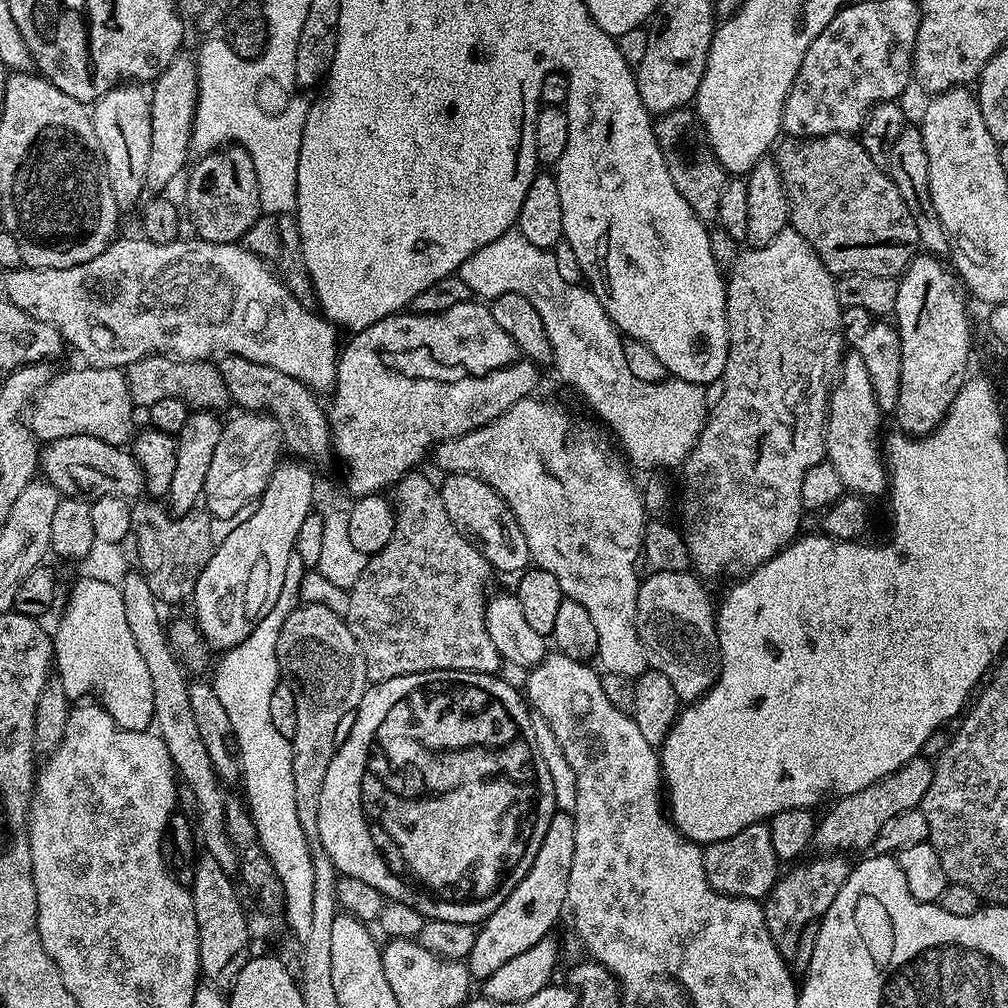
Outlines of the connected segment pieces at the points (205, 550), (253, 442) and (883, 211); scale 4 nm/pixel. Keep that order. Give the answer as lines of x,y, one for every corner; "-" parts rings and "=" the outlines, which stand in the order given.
136,502
132,504
132,513
130,514
130,536
134,541
136,539
136,560
138,563
139,571
144,573
144,577
146,578
146,582
150,582
150,590
154,590
154,594
156,595
157,601
163,602
164,600
168,604
176,604
179,600
187,601
193,590
196,588
196,583
198,582
198,578
202,574
202,570
206,570
206,562
210,562
210,558
212,557
212,550
214,545
211,542
210,538
210,526
213,517
209,515
207,511
204,510
193,510
190,512
186,512
181,516
177,516
173,514
163,503
160,502
148,502
152,504
140,504
144,502
=
244,410
225,423
222,438
214,449
214,459
206,473
206,486
202,497
207,511
213,517
235,516
246,502
260,499
266,490
270,474
282,459
282,437
278,422
271,414
260,410
=
843,132
781,139
774,148
774,163
786,190
791,227
802,234
802,238
806,238
806,242
833,276
839,278
851,272
865,272
896,278
918,255
918,226
914,226
914,218
910,218
910,210
906,210
906,202
902,202
898,186
894,186
887,171
876,164
874,158
870,158
855,135

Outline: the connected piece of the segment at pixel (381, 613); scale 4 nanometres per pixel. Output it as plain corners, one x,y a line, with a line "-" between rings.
420,470
402,477
391,489
390,499
396,509
394,534
382,550
368,557
361,577
348,593
346,619
358,646
362,646
369,681
381,684
390,678
430,670
499,673
502,661
486,628
488,583
494,577
492,563
450,522
437,481
423,476

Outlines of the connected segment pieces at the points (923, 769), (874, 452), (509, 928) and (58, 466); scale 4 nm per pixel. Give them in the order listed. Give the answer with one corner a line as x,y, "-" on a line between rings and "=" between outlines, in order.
921,754
903,764
894,774
866,786
866,790
839,797
836,805
824,817
819,817
815,847
820,847
819,851
824,854
848,854
851,848
871,849
874,838
878,838
878,830
882,830
882,825
889,818
894,818
894,814
902,814
902,810
920,807
933,778
933,761
=
848,350
843,353
839,365
840,377
835,377
828,397
828,425
824,435
826,460
838,470
845,489
864,498
887,493
890,488
890,473
882,455
880,419
882,413
874,398
874,386
870,382
870,370
862,362
862,354
=
557,810
550,818
550,826
546,830
546,838
542,838
542,846
538,846
538,854
534,858
534,866
526,870
526,878
514,886
510,898
494,910
474,938
474,946
466,958
468,973
473,981
482,982
494,970
506,966
510,958
522,954
522,950
530,950
534,942
553,931
552,927
560,920
568,898
570,882
570,865
574,862
574,826
576,818
573,813
=
74,434
70,438
47,441
43,445
38,468
43,479
53,484
61,497
123,496
140,498
146,492
144,471
132,456
131,451
127,447
111,444
102,438

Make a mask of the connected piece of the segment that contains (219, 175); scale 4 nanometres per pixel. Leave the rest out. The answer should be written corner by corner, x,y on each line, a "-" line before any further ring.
225,146
222,148
216,149
214,152
210,152
199,157
200,161
191,168
187,173
188,176
188,185
184,188
184,204
182,200
182,208
186,213
186,220
192,223
192,228
197,237
206,242
214,242
215,244
234,244
240,241
243,241
246,230
250,230
250,226
254,226
254,222
258,222
258,218
262,215
260,211
260,187
258,186
258,174
254,170
254,162
252,161
251,154
246,151
246,149
239,146

